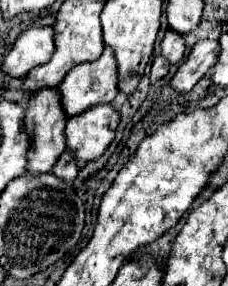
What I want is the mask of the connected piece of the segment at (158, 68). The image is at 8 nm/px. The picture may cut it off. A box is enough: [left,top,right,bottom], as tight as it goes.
[151,54,169,84]

